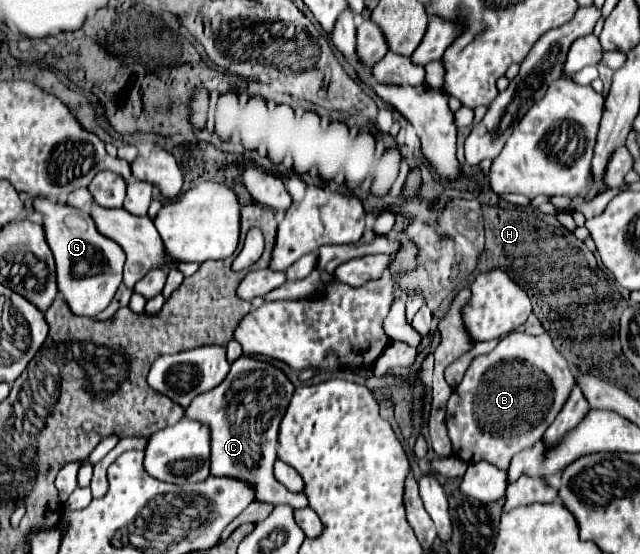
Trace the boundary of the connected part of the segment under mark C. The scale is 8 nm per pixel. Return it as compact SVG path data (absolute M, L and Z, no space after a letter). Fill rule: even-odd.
M242 355L240 359L236 359L232 363L230 373L226 375L226 379L218 387L198 395L190 403L190 407L186 409L186 419L206 423L212 431L212 475L218 475L218 477L232 475L232 477L250 481L256 487L256 499L258 501L266 501L266 503L272 503L272 505L288 503L294 509L304 509L304 507L308 507L306 495L290 493L282 483L278 483L274 479L274 473L272 473L272 467L274 467L274 461L276 461L278 425L280 425L284 411L286 411L286 407L292 399L292 393L294 393L294 385L278 367L274 367L268 361L260 361L260 359Z

